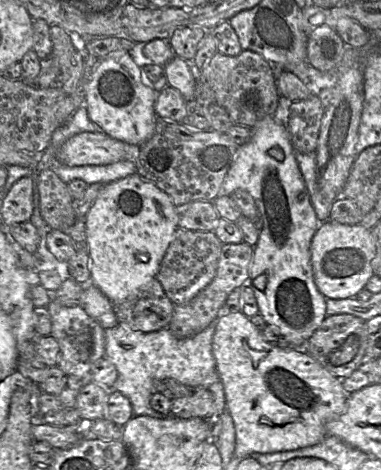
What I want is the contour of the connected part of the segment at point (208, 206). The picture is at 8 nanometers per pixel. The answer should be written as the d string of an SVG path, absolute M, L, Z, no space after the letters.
M193 201L176 206L178 227L191 230L210 232L218 225L218 215L213 201Z

